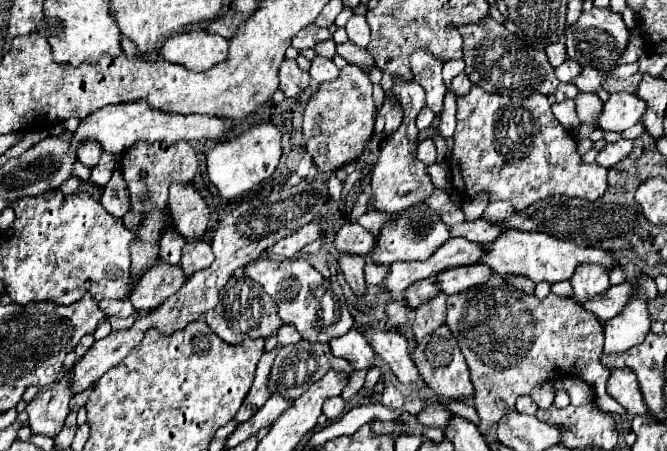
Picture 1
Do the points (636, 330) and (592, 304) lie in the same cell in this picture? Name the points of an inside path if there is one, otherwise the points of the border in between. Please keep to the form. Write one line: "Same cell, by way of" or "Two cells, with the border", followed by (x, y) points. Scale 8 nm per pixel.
Two cells, with the border (602, 323), (619, 315), (628, 305), (628, 302), (638, 295)

